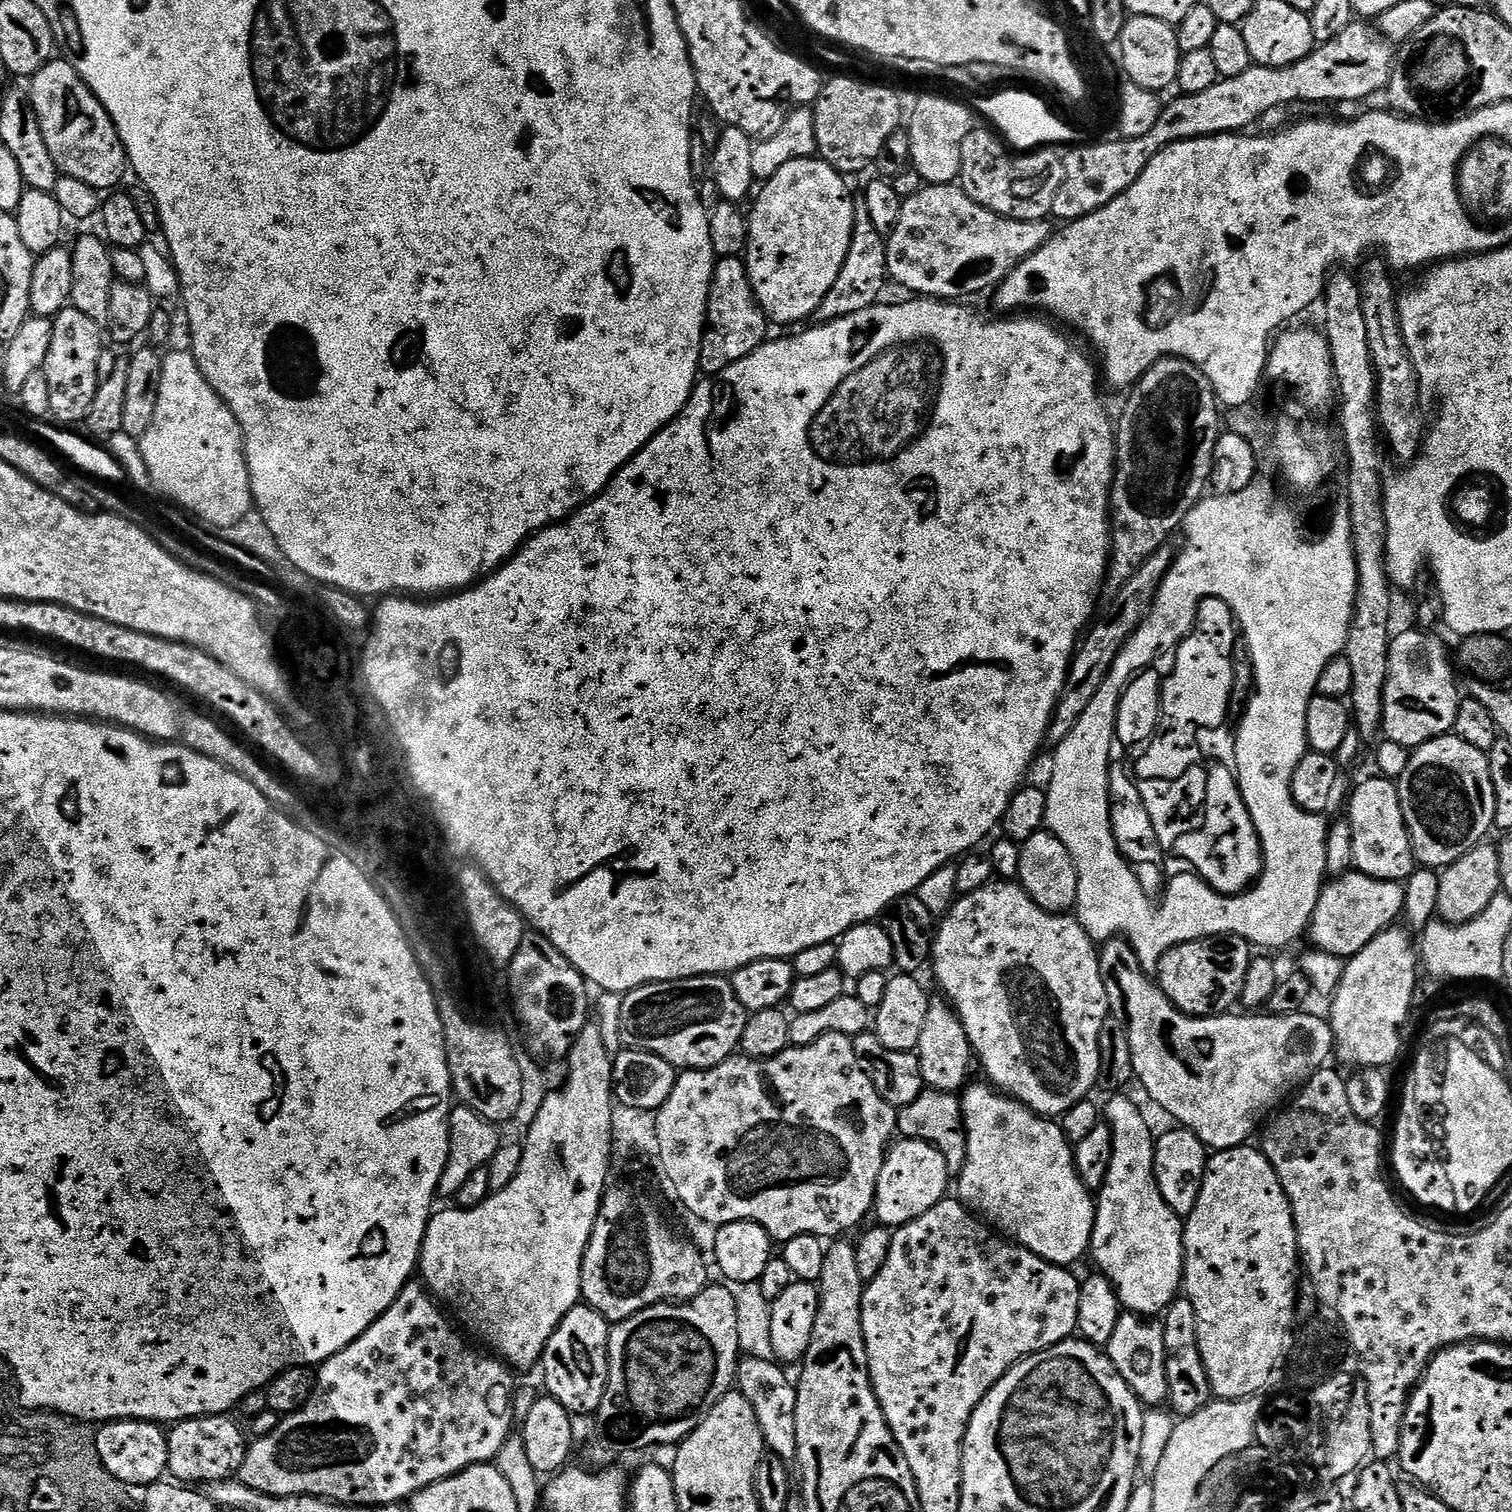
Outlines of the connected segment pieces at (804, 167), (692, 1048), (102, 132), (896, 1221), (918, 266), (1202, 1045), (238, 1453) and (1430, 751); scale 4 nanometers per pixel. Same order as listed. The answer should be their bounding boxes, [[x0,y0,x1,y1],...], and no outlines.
[[746,158,857,325],[620,976,749,1070],[30,58,129,190],[874,1139,950,1230],[886,184,1054,302],[1098,938,1334,1150],[167,1414,246,1486],[1395,734,1494,870]]

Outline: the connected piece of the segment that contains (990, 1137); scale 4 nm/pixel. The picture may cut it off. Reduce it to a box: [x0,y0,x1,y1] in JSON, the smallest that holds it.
[958,1083,1094,1266]

